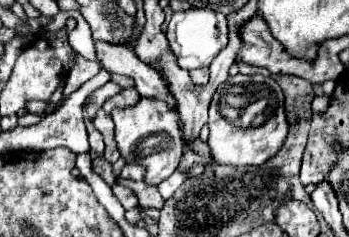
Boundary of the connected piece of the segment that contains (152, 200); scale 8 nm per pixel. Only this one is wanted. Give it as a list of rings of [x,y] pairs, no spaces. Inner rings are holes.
[[[120,178],[118,182],[120,182],[120,184],[124,184],[126,188],[134,190],[134,194],[138,196],[138,202],[140,202],[140,206],[142,206],[142,208],[146,208],[146,206],[162,208],[164,198],[160,196],[160,192],[158,192],[158,188],[156,188],[156,186],[148,186],[144,180],[142,180],[142,182],[136,182],[136,180],[126,180],[126,182],[124,182],[124,178]]]

